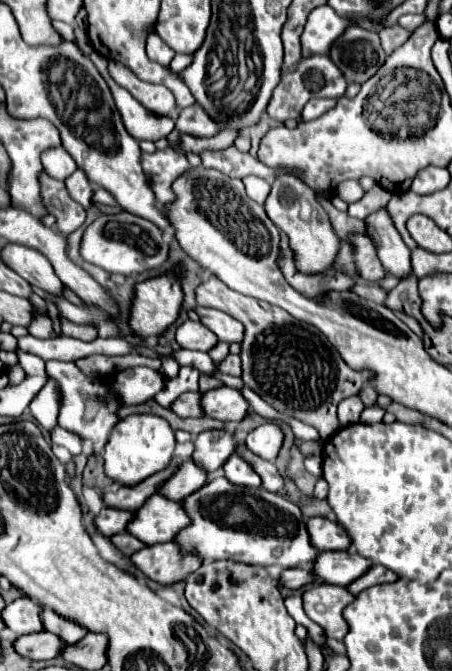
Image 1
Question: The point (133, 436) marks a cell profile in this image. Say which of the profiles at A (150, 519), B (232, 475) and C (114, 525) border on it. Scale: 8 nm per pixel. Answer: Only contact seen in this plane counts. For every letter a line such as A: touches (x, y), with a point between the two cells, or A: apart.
A: apart
B: apart
C: apart

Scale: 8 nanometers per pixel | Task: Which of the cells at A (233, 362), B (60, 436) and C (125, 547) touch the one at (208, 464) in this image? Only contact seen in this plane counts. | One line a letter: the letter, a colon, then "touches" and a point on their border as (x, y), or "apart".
A: apart
B: apart
C: apart

